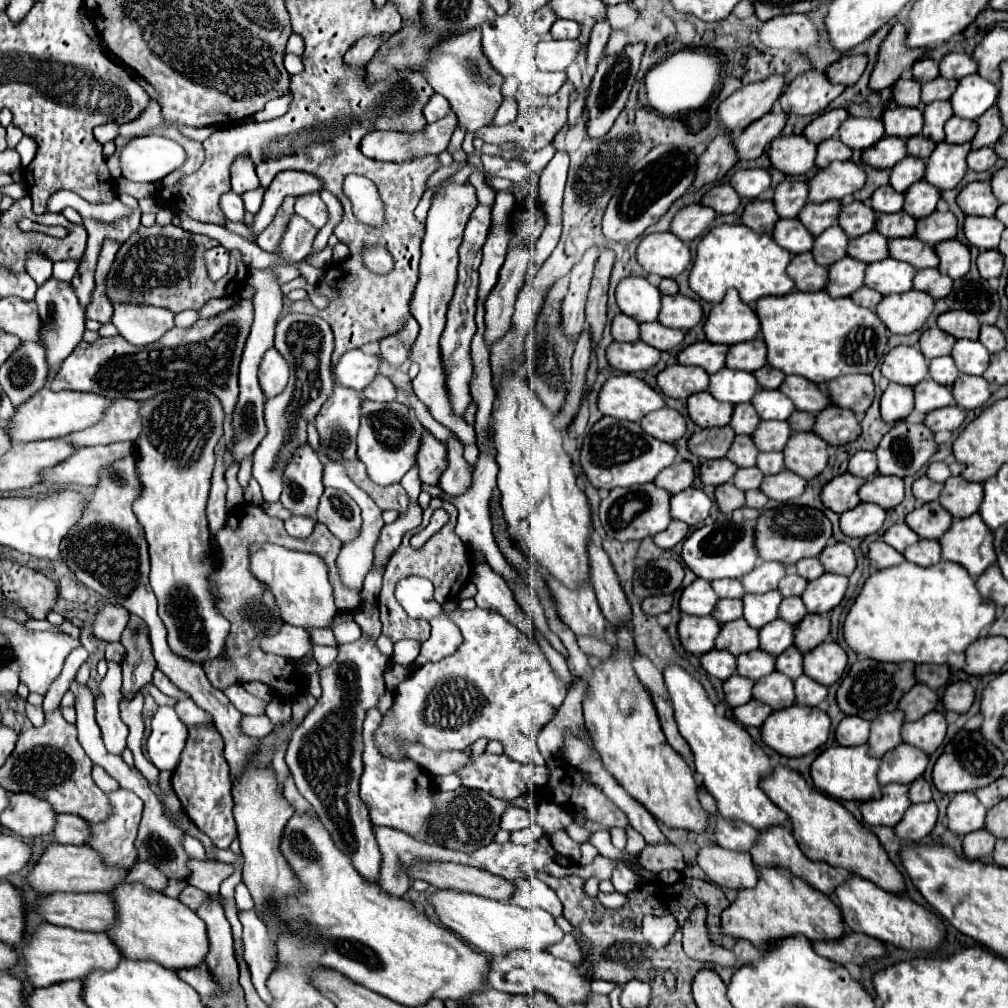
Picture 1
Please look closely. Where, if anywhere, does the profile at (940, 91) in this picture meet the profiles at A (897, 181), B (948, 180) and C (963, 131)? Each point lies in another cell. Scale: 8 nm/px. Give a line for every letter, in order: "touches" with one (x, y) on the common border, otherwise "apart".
A: apart
B: apart
C: apart

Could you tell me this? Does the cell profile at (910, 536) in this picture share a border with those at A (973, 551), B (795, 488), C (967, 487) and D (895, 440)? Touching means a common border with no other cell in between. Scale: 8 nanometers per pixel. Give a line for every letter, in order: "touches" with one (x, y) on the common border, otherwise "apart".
A: apart
B: apart
C: apart
D: apart

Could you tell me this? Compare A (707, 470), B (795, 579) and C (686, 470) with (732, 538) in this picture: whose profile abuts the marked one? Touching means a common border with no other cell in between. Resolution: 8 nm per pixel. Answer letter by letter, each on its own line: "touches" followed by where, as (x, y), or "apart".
A: apart
B: apart
C: apart

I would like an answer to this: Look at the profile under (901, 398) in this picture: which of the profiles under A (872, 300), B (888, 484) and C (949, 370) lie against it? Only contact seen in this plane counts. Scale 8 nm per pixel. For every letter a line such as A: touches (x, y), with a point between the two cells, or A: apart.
A: apart
B: apart
C: apart

